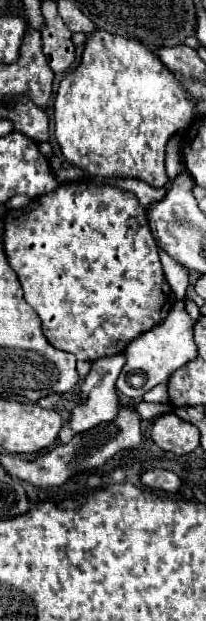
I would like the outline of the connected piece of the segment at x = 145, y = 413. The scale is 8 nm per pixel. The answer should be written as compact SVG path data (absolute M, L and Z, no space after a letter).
M140 402L140 404L136 404L132 410L134 410L142 420L152 420L152 418L156 418L158 414L170 412L172 406L168 406L168 404L146 404L146 402Z

